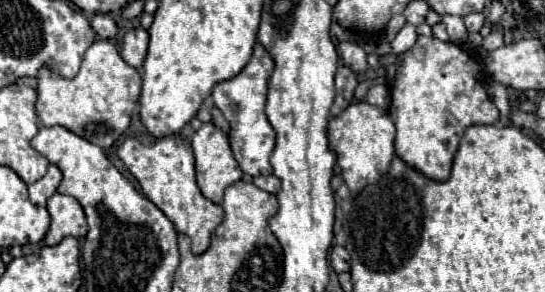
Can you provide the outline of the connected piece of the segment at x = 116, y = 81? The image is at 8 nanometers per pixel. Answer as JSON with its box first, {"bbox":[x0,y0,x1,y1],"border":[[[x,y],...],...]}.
{"bbox":[35,40,141,148],"border":[[[97,40],[91,44],[75,78],[65,80],[49,68],[41,68],[37,82],[39,86],[35,110],[41,124],[65,126],[67,130],[97,144],[99,148],[109,148],[129,128],[131,112],[141,94],[139,72],[119,56],[115,44],[109,40]]]}

